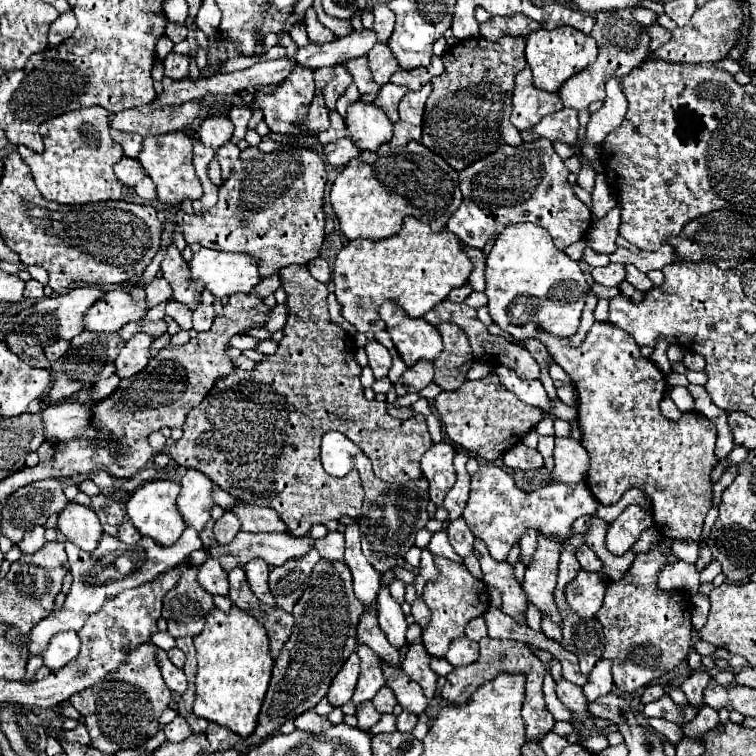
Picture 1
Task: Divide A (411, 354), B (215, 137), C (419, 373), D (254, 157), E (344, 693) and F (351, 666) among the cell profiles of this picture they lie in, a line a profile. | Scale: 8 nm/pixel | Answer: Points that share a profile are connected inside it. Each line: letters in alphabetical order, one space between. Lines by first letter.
A
B
C
D
E F

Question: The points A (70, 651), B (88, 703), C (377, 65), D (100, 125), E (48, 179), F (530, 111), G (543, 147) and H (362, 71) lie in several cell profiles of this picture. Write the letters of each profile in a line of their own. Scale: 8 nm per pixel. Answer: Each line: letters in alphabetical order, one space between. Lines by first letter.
A
B
C
D E
F
G
H

